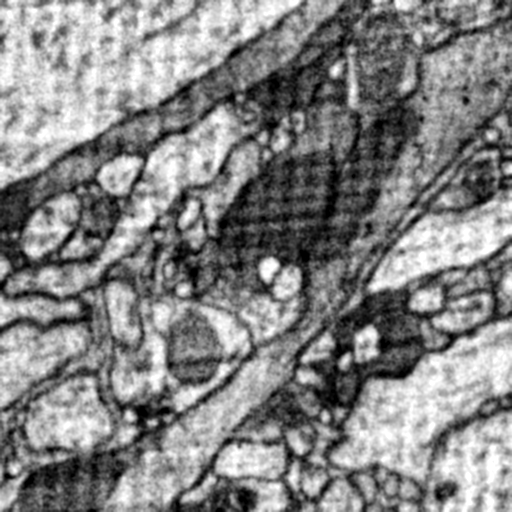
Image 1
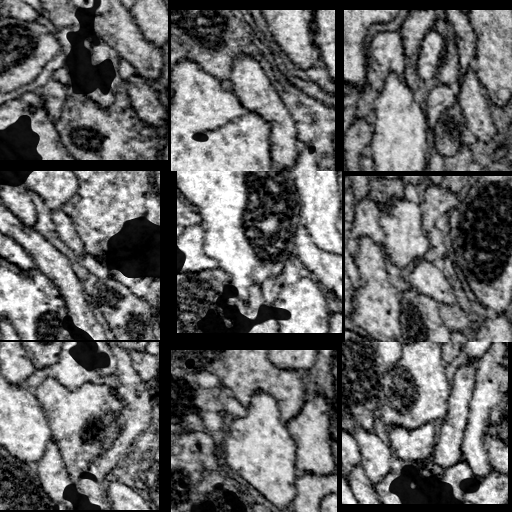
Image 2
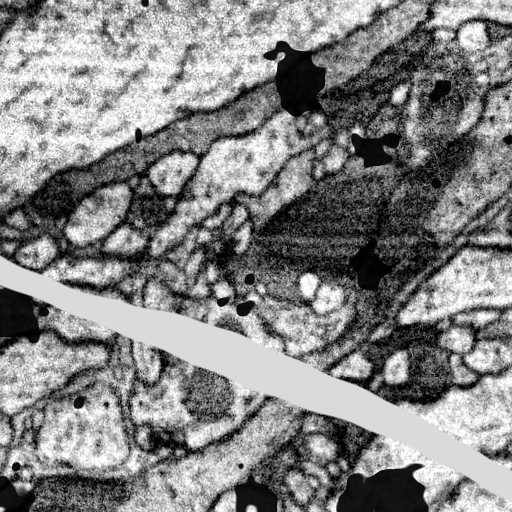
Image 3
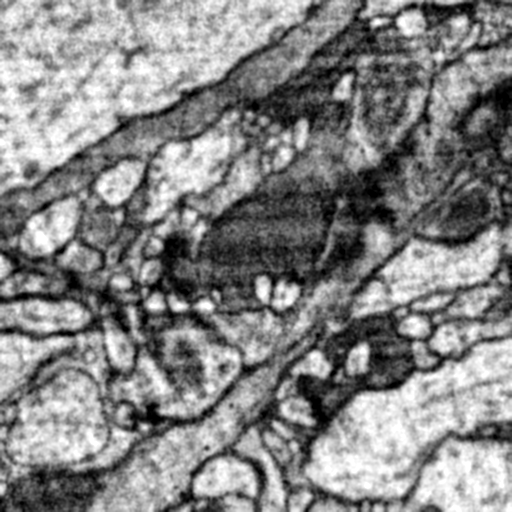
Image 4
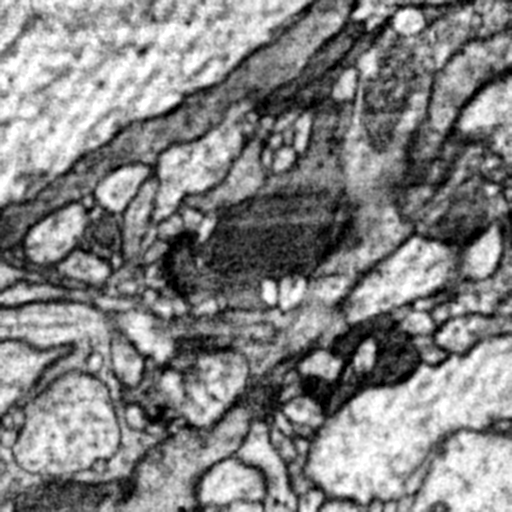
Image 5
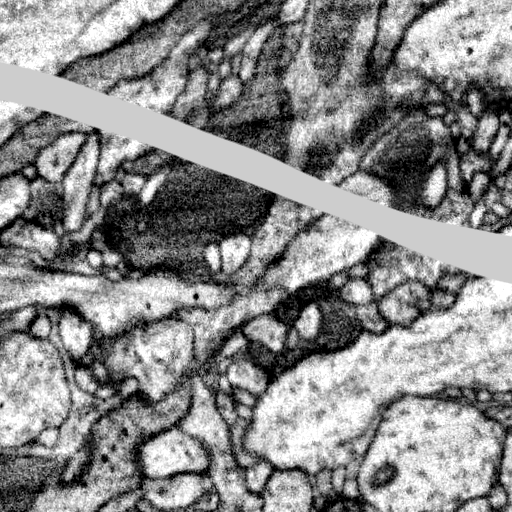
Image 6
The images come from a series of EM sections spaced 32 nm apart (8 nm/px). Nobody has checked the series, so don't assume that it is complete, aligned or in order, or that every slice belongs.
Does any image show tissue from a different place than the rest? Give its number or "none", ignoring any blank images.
2

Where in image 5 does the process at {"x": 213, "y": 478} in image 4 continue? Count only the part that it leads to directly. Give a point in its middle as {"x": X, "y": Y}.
{"x": 227, "y": 481}

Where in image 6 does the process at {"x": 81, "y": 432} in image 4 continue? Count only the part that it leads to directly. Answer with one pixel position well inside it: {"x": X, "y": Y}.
{"x": 23, "y": 387}

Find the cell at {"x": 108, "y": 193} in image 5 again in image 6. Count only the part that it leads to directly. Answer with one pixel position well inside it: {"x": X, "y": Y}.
{"x": 52, "y": 162}

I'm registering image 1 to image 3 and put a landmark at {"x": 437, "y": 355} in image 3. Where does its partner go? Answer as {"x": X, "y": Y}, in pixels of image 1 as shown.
{"x": 405, "y": 321}

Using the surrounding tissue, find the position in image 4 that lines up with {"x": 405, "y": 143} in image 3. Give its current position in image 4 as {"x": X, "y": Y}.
{"x": 350, "y": 137}

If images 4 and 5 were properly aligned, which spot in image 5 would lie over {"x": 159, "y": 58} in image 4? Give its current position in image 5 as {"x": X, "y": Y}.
{"x": 158, "y": 62}

